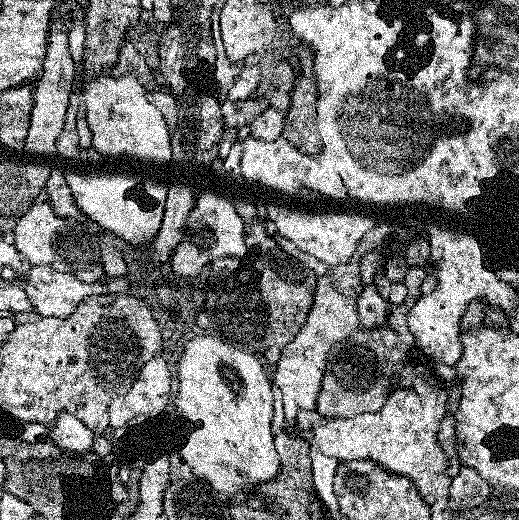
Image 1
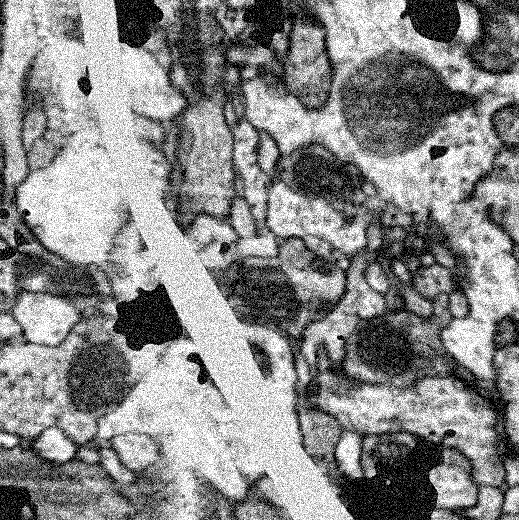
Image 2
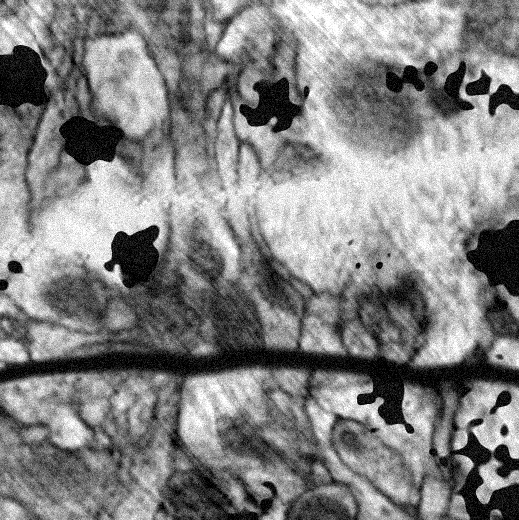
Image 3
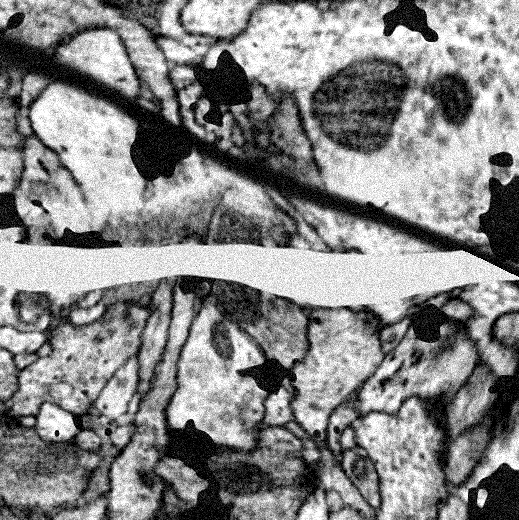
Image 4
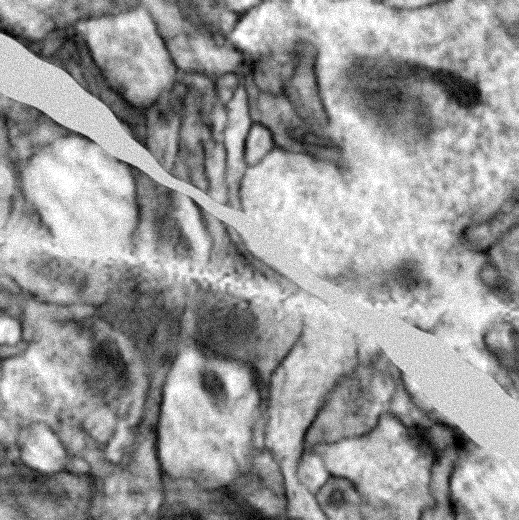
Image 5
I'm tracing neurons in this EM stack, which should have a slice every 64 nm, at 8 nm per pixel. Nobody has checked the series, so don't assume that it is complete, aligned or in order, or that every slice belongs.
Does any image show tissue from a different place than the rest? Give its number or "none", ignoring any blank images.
none

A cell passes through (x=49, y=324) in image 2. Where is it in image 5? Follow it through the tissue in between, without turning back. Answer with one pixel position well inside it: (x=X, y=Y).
(x=34, y=311)

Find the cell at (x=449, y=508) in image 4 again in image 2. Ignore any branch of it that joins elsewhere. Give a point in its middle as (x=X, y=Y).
(x=487, y=513)

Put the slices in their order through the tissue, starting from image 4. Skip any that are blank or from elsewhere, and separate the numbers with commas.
4, 5, 3, 1, 2

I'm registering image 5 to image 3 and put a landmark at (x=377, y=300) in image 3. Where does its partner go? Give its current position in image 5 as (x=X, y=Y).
(x=380, y=279)

